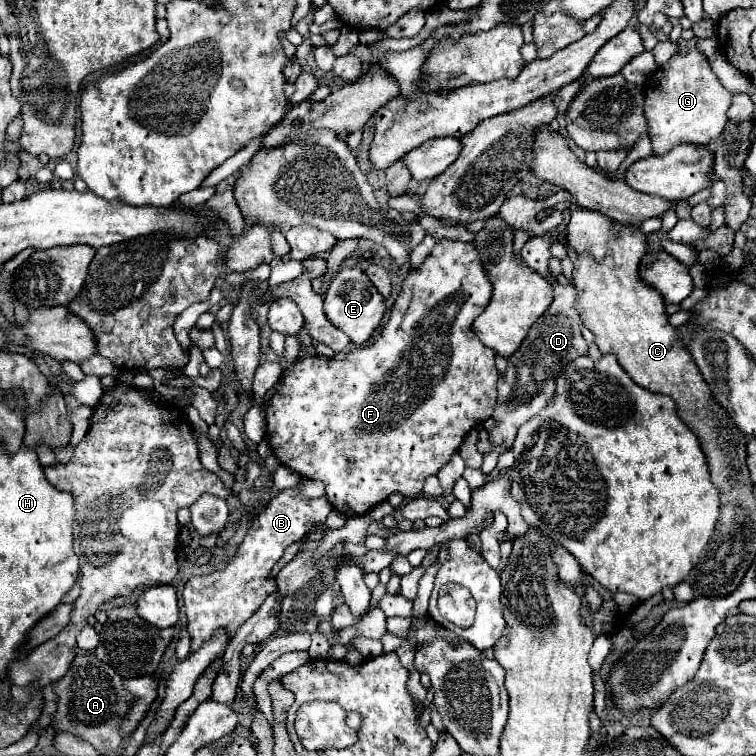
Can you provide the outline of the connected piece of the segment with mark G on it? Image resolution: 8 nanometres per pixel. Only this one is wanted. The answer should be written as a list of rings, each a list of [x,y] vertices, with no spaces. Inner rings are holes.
[[[697,46],[683,54],[675,54],[655,70],[645,88],[645,120],[653,152],[665,154],[681,142],[709,144],[723,132],[729,106],[731,92],[723,88],[719,78],[713,74],[707,56]]]

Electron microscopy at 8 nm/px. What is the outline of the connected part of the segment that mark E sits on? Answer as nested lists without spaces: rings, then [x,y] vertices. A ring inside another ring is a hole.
[[[343,266],[331,278],[329,288],[325,292],[325,314],[339,330],[343,330],[351,338],[351,342],[365,344],[371,338],[371,334],[375,332],[375,328],[379,326],[383,312],[385,312],[385,300],[361,268]]]

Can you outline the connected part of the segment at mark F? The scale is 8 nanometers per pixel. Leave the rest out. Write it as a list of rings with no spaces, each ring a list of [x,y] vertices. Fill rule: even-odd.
[[[439,240],[433,246],[429,258],[425,258],[425,262],[417,270],[411,270],[405,276],[405,286],[411,288],[411,302],[409,302],[409,308],[407,308],[405,318],[399,328],[395,326],[397,318],[395,318],[395,306],[393,306],[389,322],[383,326],[379,338],[373,344],[369,344],[367,348],[355,348],[343,360],[325,358],[325,356],[317,356],[317,354],[305,356],[303,360],[299,358],[297,362],[293,362],[285,370],[281,382],[275,388],[275,394],[265,404],[265,420],[267,420],[265,438],[267,438],[273,454],[277,456],[277,460],[283,466],[299,472],[303,478],[321,480],[327,488],[327,500],[331,502],[331,506],[337,512],[341,512],[345,516],[367,514],[375,504],[387,500],[387,496],[393,492],[401,492],[401,494],[405,494],[405,498],[415,498],[417,494],[421,494],[427,476],[437,474],[451,460],[451,456],[457,452],[457,448],[461,446],[467,432],[473,426],[477,426],[479,422],[485,422],[487,418],[491,418],[493,408],[495,408],[495,400],[497,400],[495,384],[499,378],[499,372],[495,368],[495,352],[491,348],[487,348],[485,344],[481,344],[479,338],[471,330],[473,320],[483,312],[483,308],[489,304],[489,298],[491,298],[491,282],[487,280],[487,276],[483,272],[483,266],[481,266],[479,254],[475,252],[475,246],[471,242]]]

